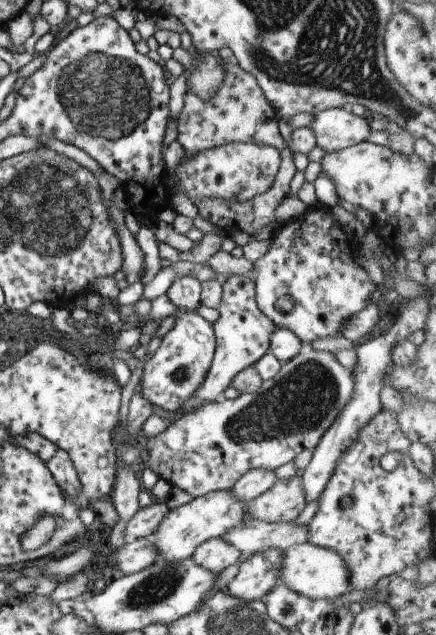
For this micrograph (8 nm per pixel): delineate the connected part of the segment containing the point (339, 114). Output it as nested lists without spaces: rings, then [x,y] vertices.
[[[332,108],[318,113],[312,121],[316,146],[334,153],[366,142],[370,135],[371,116],[358,116],[350,108]]]

